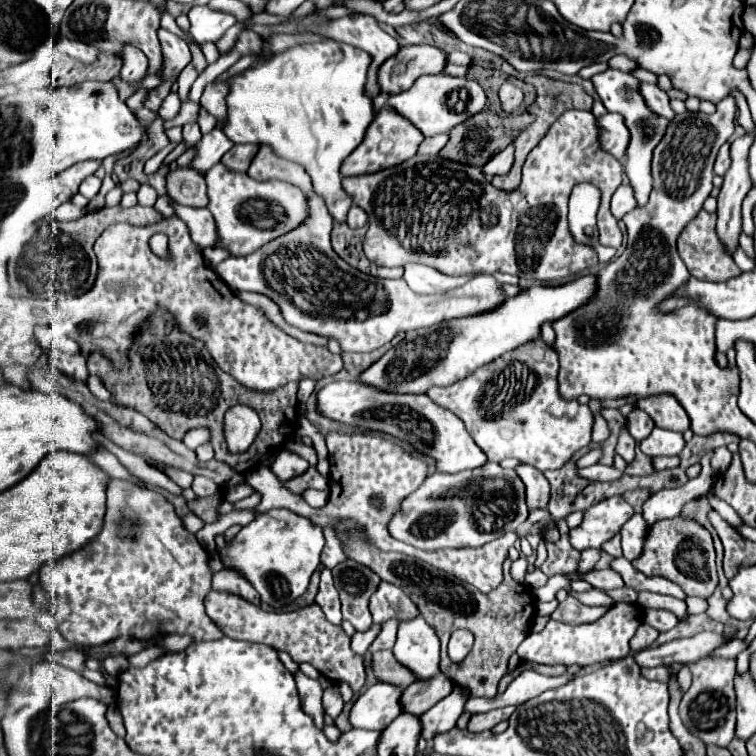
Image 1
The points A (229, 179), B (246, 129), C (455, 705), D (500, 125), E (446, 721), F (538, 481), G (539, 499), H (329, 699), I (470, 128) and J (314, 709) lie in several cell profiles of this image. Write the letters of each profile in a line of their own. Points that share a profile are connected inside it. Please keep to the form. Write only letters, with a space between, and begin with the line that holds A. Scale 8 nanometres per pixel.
A
B
C E
D I
F G
H
J

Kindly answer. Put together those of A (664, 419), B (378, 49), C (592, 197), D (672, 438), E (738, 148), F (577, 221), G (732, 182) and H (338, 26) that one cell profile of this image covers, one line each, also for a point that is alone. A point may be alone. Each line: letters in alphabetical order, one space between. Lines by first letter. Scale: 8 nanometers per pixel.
A
B H
C F
D
E G

